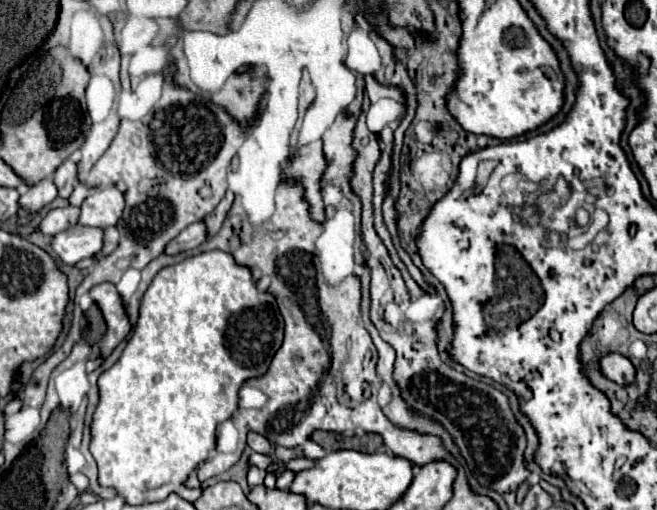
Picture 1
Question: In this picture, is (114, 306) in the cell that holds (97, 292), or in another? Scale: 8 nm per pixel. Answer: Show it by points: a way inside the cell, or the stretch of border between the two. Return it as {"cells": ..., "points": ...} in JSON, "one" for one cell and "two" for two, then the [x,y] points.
{"cells":"one","points":[[108,301]]}

